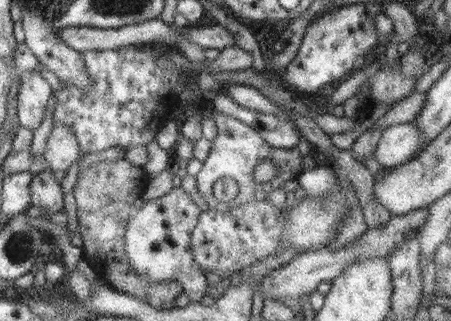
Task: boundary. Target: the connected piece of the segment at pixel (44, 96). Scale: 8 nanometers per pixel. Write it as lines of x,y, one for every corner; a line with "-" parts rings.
27,70
18,79
18,120
20,127
35,131
43,121
50,97
51,85
38,71

